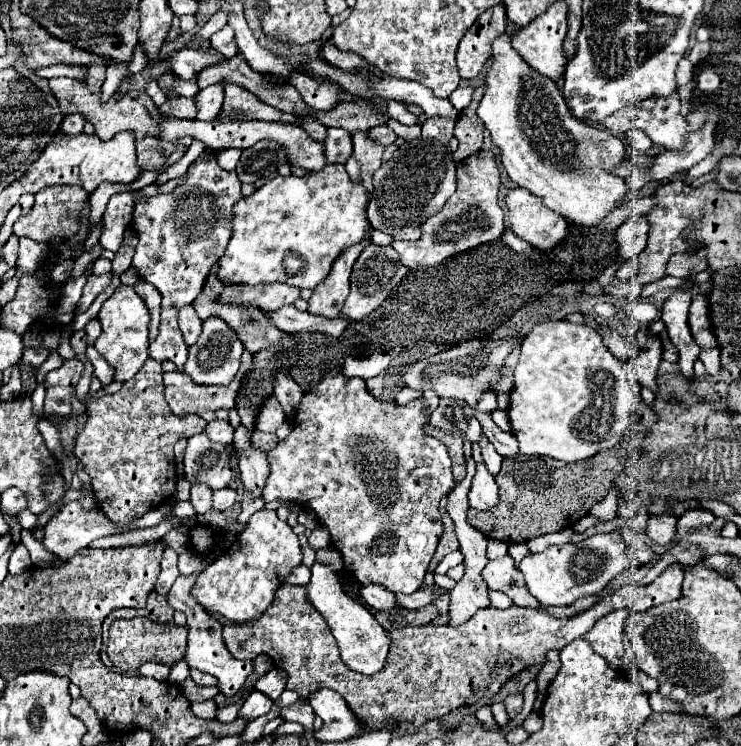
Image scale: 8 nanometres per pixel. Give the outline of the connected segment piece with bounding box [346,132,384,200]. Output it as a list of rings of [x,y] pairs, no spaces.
[[[354,132],[352,134],[354,142],[354,152],[350,160],[346,162],[346,172],[352,180],[360,182],[366,188],[368,200],[372,198],[372,174],[380,168],[382,164],[382,152],[384,148],[378,142],[366,140],[366,132]]]

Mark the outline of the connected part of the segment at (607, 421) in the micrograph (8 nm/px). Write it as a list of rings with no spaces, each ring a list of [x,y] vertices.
[[[566,320],[534,326],[522,342],[508,406],[520,454],[578,462],[612,448],[634,424],[634,406],[642,400],[640,388],[590,326]]]

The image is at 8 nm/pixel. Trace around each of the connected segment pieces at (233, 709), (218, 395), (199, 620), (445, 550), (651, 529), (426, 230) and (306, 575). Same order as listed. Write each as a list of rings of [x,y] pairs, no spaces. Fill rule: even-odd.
[[[244,698],[238,700],[238,702],[234,702],[234,704],[228,704],[228,706],[218,708],[216,718],[218,718],[220,722],[232,722],[232,720],[238,716],[238,710],[242,708],[242,704],[244,704]]]
[[[244,350],[242,354],[242,368],[230,386],[198,386],[194,384],[184,372],[166,372],[164,374],[164,388],[166,400],[176,416],[198,414],[204,420],[214,420],[214,412],[218,408],[234,408],[234,398],[240,386],[240,378],[244,372],[252,368],[252,354]]]
[[[198,574],[179,575],[178,580],[174,582],[174,586],[168,592],[168,602],[176,610],[182,610],[187,617],[186,625],[190,632],[188,632],[188,648],[186,648],[184,660],[190,668],[216,676],[220,682],[220,692],[226,696],[234,696],[242,688],[246,676],[252,672],[252,662],[250,660],[236,660],[230,656],[230,652],[224,646],[224,640],[222,640],[222,624],[214,616],[210,616],[206,610],[202,610],[202,606],[198,606],[198,602],[194,602],[190,590],[192,590],[197,576]]]
[[[448,497],[442,498],[440,501],[440,522],[444,524],[444,532],[442,532],[442,536],[440,536],[440,542],[438,542],[438,548],[436,548],[436,554],[432,556],[432,562],[430,560],[430,564],[428,564],[428,570],[434,570],[436,568],[436,564],[446,556],[446,554],[450,554],[452,550],[458,550],[458,540],[456,540],[456,532],[454,532],[454,524],[452,524],[452,520],[450,520],[450,516],[448,516],[448,512],[446,510]]]
[[[652,514],[648,518],[646,534],[654,544],[666,548],[666,546],[670,546],[670,542],[676,536],[674,526],[676,526],[676,516],[672,516],[672,514]]]
[[[480,150],[478,154],[472,154],[470,158],[464,158],[458,164],[458,188],[448,198],[444,208],[428,218],[426,224],[422,224],[422,236],[414,242],[392,242],[392,248],[400,254],[400,262],[410,268],[420,266],[440,266],[452,256],[462,254],[464,250],[476,248],[478,244],[498,240],[502,232],[506,230],[506,214],[502,206],[498,204],[498,192],[500,192],[500,172],[496,164],[496,156],[492,150]]]
[[[304,564],[298,566],[298,568],[286,578],[286,582],[296,584],[296,586],[308,586],[308,580],[310,580],[310,570],[308,570]]]

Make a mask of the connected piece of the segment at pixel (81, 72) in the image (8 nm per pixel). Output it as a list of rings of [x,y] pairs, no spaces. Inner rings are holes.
[[[56,64],[48,68],[36,68],[36,74],[42,78],[54,78],[54,76],[70,76],[70,78],[88,78],[86,66],[72,66],[72,64]]]

